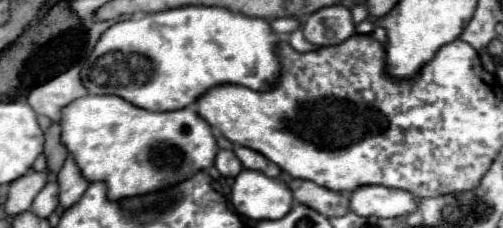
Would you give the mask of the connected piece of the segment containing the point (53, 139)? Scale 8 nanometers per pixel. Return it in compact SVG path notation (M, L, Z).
M54 122L48 130L46 130L46 146L44 146L44 154L48 160L48 170L58 174L68 152L66 146L60 142L60 124Z

